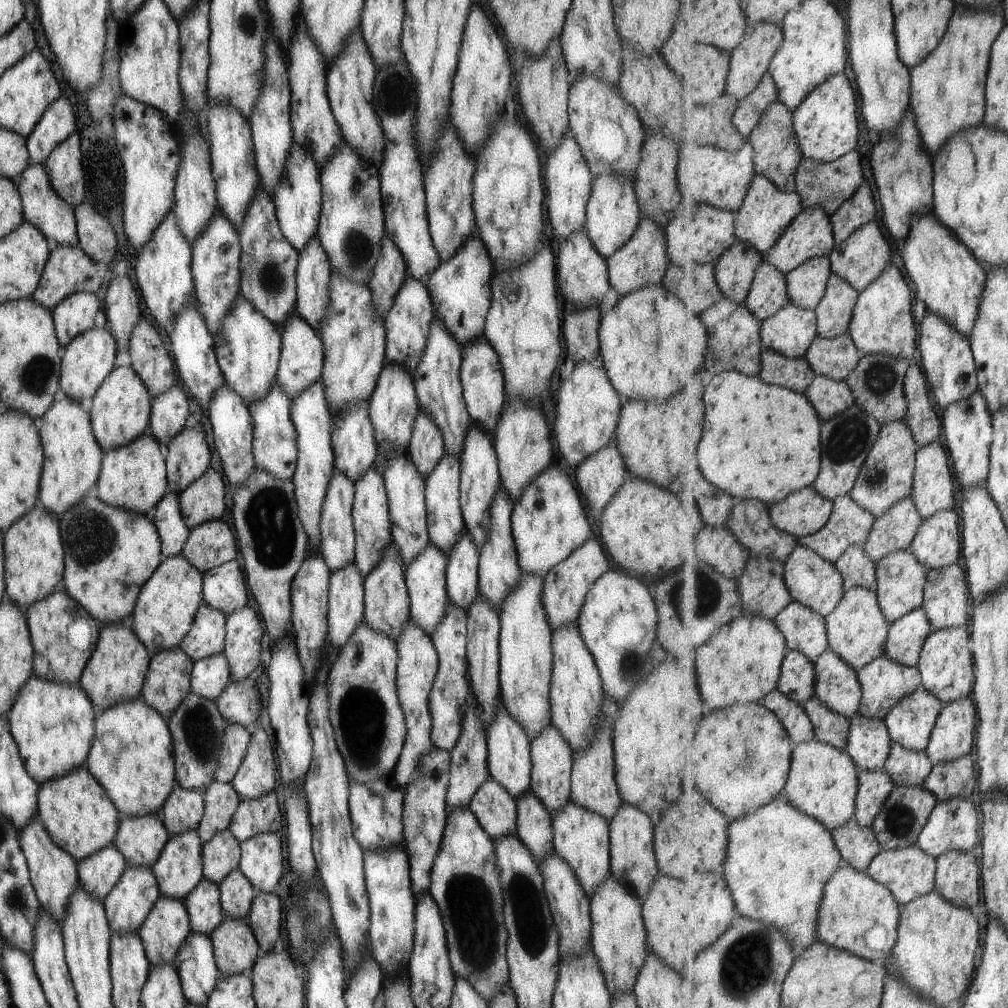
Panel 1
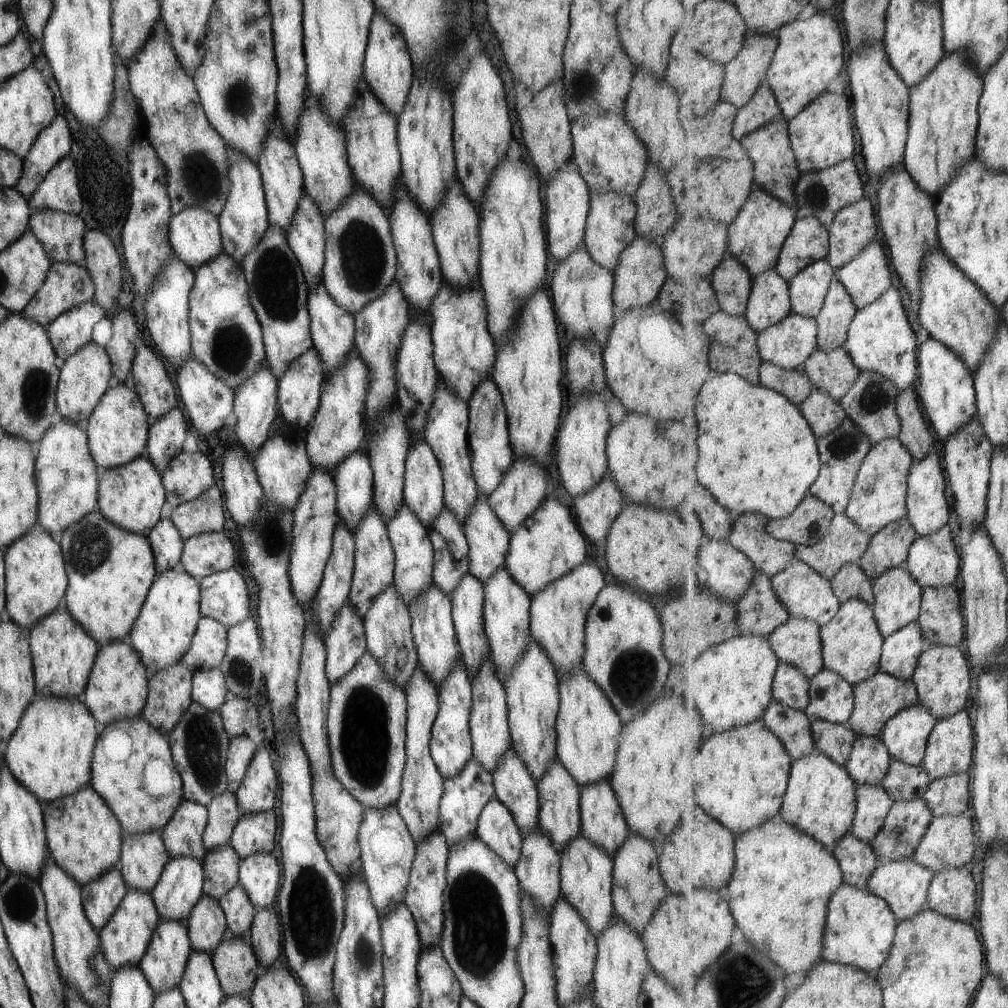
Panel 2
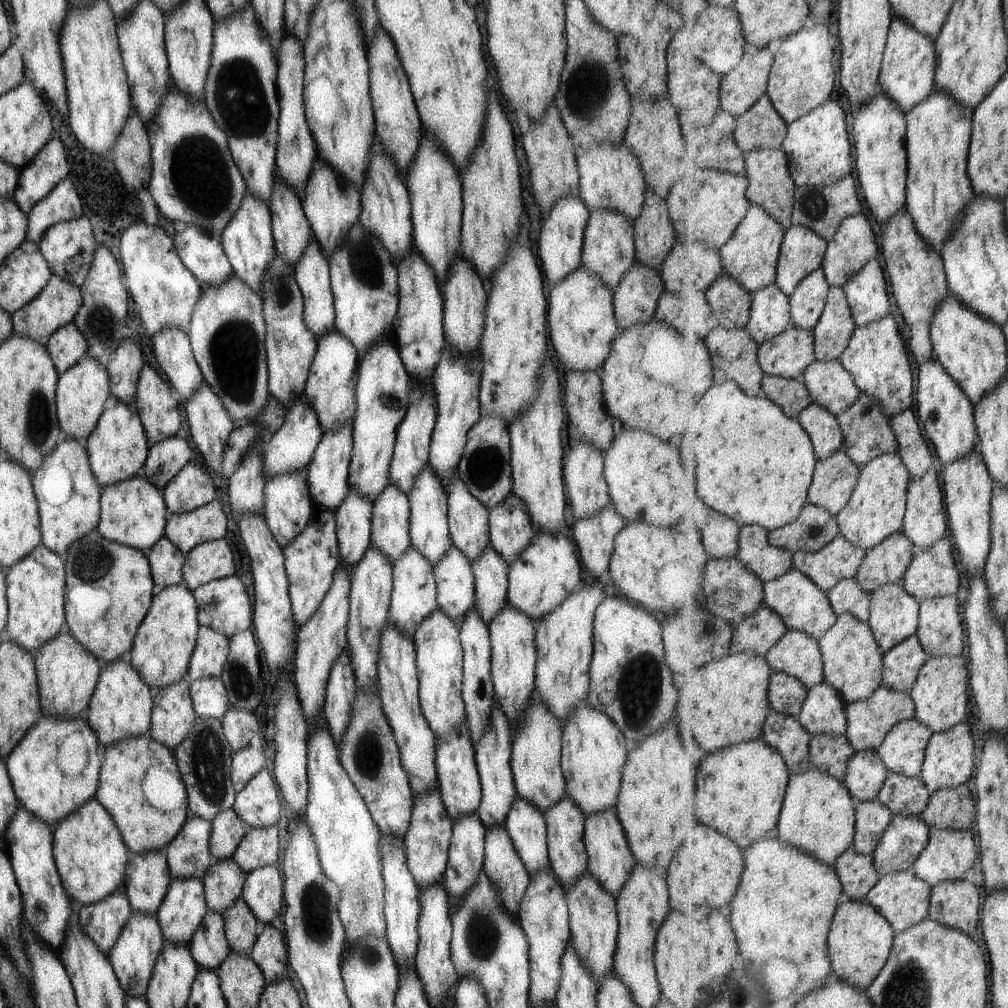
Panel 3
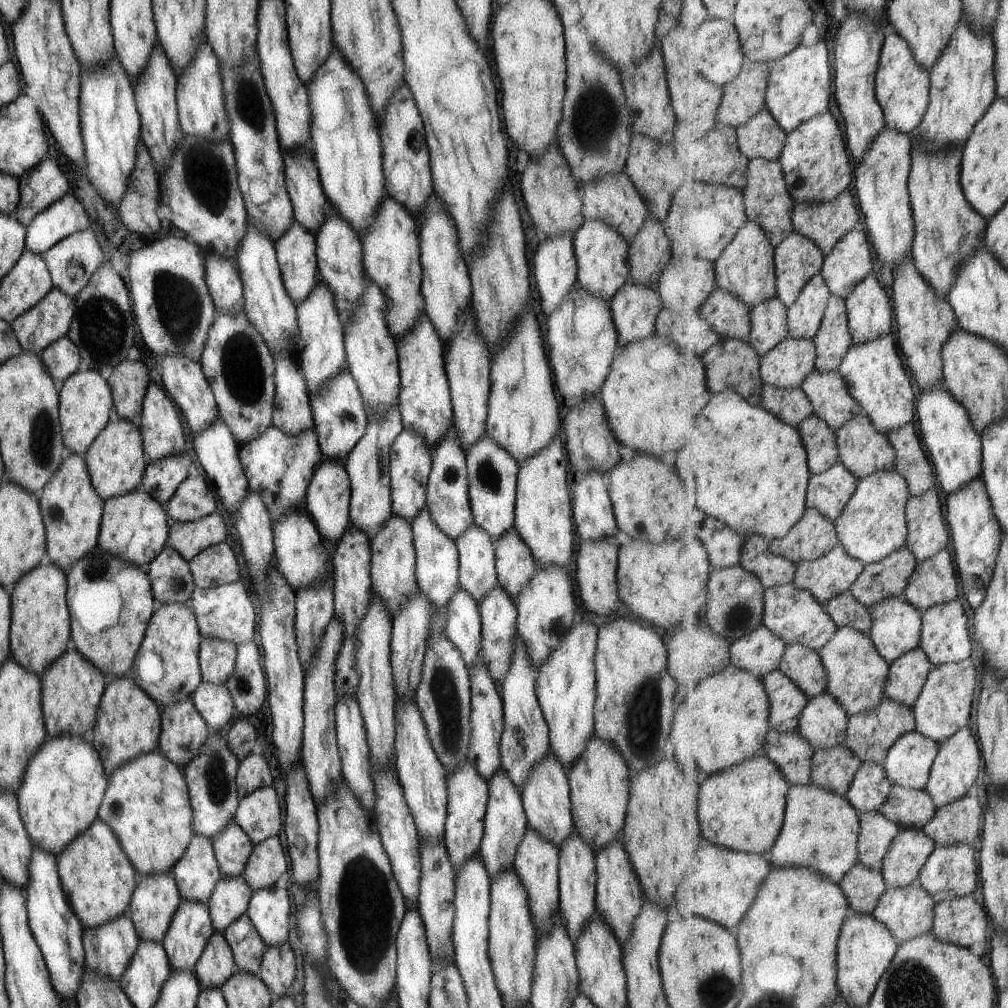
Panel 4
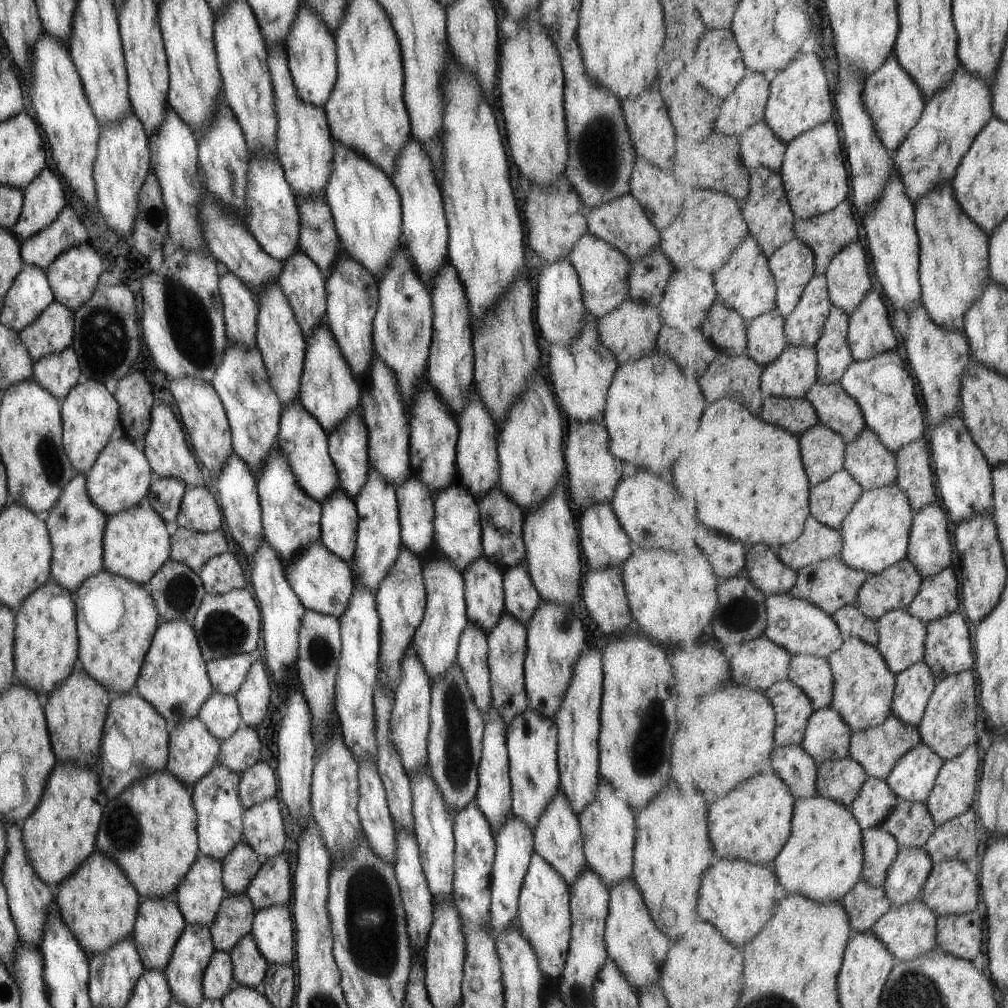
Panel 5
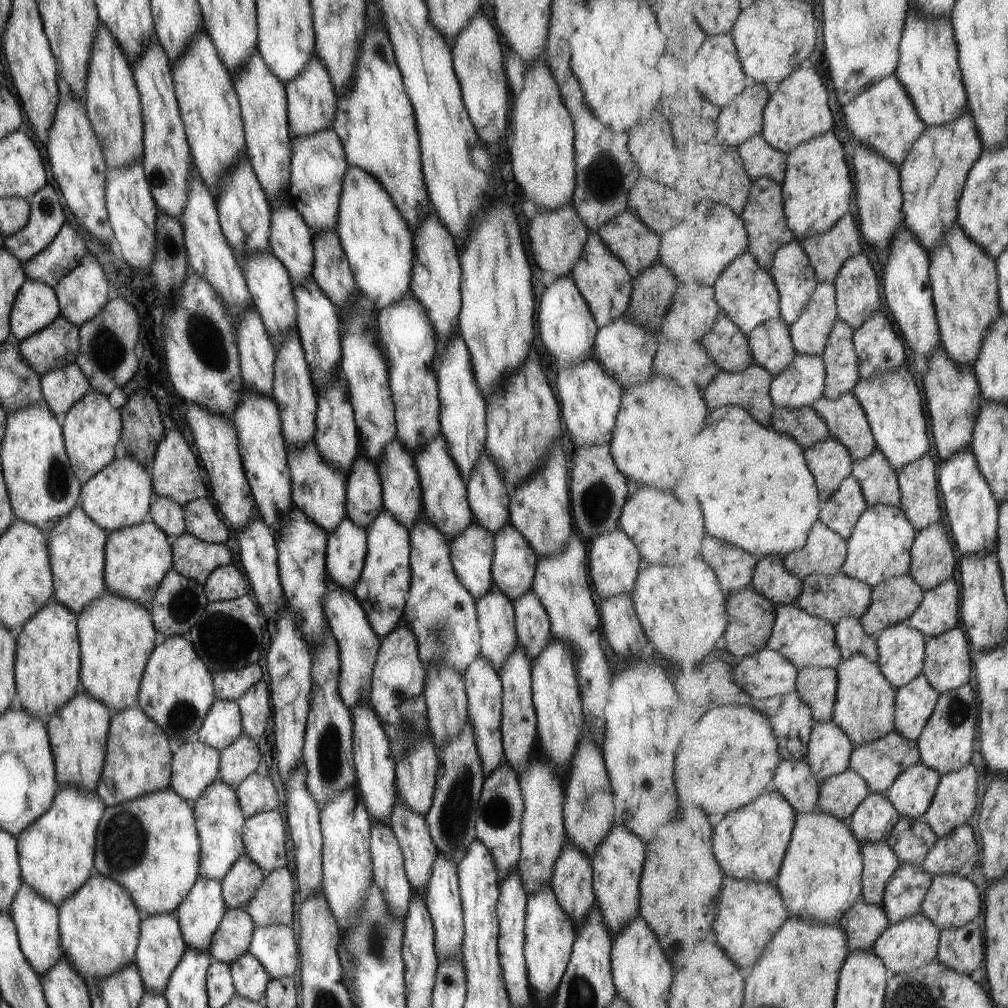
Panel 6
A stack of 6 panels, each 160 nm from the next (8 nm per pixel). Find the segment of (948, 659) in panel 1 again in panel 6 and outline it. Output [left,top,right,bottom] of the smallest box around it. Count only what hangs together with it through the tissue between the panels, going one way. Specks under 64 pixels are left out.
[917,686,980,777]

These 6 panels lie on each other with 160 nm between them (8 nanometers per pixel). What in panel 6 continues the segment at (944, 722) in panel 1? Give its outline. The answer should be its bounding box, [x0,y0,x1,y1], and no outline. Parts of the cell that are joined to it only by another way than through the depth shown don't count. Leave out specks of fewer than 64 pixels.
[922,763,979,839]

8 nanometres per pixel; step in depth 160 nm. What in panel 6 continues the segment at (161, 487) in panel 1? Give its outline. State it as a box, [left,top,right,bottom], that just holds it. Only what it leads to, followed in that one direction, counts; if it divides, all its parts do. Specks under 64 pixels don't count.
[104,519,171,607]

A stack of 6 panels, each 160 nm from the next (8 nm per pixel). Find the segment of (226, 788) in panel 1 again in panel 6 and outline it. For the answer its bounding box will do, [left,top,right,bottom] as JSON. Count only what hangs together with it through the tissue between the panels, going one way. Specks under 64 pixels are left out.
[220,854,265,910]

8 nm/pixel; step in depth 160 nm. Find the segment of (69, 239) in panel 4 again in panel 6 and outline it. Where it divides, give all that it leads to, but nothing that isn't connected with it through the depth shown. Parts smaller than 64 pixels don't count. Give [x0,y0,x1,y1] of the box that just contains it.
[52,252,109,328]

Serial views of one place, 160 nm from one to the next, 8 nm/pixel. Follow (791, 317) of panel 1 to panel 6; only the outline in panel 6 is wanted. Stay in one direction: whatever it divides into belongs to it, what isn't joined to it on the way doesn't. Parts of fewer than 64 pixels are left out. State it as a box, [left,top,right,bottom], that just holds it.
[770,354,826,407]

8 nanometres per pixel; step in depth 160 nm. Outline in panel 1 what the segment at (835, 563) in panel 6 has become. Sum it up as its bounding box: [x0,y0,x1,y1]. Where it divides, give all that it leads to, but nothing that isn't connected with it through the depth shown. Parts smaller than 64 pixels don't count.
[769,486,834,539]

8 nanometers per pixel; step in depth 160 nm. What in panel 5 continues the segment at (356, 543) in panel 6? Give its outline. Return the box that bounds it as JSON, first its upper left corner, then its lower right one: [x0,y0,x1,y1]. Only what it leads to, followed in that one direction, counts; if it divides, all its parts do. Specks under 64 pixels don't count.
[318,488,358,563]

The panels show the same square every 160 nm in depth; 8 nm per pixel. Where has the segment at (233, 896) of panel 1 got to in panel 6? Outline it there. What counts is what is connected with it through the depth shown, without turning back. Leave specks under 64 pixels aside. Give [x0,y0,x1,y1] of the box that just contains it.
[230,951,270,1002]

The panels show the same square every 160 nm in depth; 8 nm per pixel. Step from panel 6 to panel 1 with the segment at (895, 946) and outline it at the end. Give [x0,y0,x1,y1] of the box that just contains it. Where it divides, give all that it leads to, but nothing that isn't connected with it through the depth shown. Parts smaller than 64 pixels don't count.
[866,845,938,906]

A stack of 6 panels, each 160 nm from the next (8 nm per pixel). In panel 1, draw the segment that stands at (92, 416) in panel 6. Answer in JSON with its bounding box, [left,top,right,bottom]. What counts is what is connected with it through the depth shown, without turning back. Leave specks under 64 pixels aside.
[59,328,116,405]

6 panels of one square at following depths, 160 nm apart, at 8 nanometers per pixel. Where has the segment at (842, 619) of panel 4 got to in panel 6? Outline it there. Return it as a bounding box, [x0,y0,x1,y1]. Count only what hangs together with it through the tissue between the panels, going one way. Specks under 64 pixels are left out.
[835,617,880,662]

